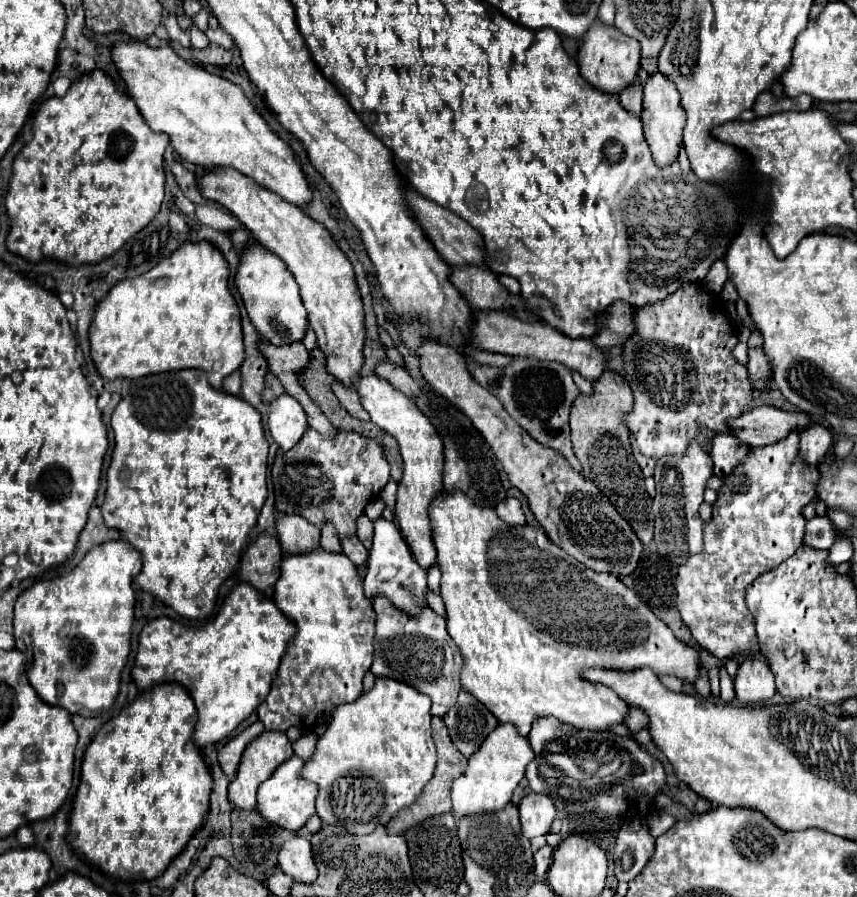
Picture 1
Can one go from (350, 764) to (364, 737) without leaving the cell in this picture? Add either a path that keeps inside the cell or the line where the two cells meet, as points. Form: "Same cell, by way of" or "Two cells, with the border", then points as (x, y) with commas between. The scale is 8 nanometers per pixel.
Same cell, by way of (355, 751)

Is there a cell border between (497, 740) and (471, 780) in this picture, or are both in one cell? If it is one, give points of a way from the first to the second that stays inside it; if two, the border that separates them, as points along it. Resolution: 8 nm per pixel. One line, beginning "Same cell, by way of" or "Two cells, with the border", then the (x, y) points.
Same cell, by way of (472, 775)

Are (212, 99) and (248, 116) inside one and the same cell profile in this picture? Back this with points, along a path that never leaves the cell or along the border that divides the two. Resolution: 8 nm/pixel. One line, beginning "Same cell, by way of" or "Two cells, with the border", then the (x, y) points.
Same cell, by way of (231, 109)

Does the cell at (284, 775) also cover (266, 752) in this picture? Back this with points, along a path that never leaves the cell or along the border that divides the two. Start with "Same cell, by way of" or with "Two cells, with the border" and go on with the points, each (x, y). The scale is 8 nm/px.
Two cells, with the border (256, 803), (259, 784), (262, 784), (268, 777), (271, 777), (271, 774), (280, 765), (283, 765), (283, 762), (290, 760), (294, 755)

